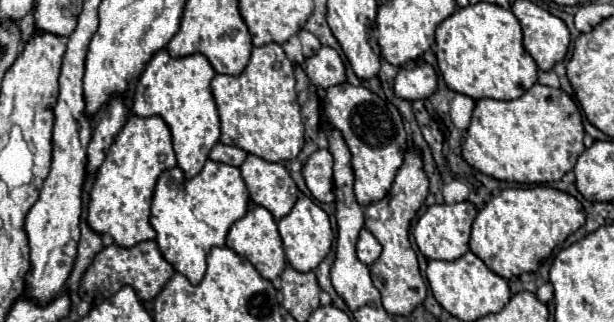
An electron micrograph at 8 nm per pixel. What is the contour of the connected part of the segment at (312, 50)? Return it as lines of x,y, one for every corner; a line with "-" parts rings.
304,29
298,33
298,39
300,39
300,43
302,43
302,53
304,53
304,57
316,55
316,51
322,47
320,41
318,41
312,33
308,33
308,31
304,31

